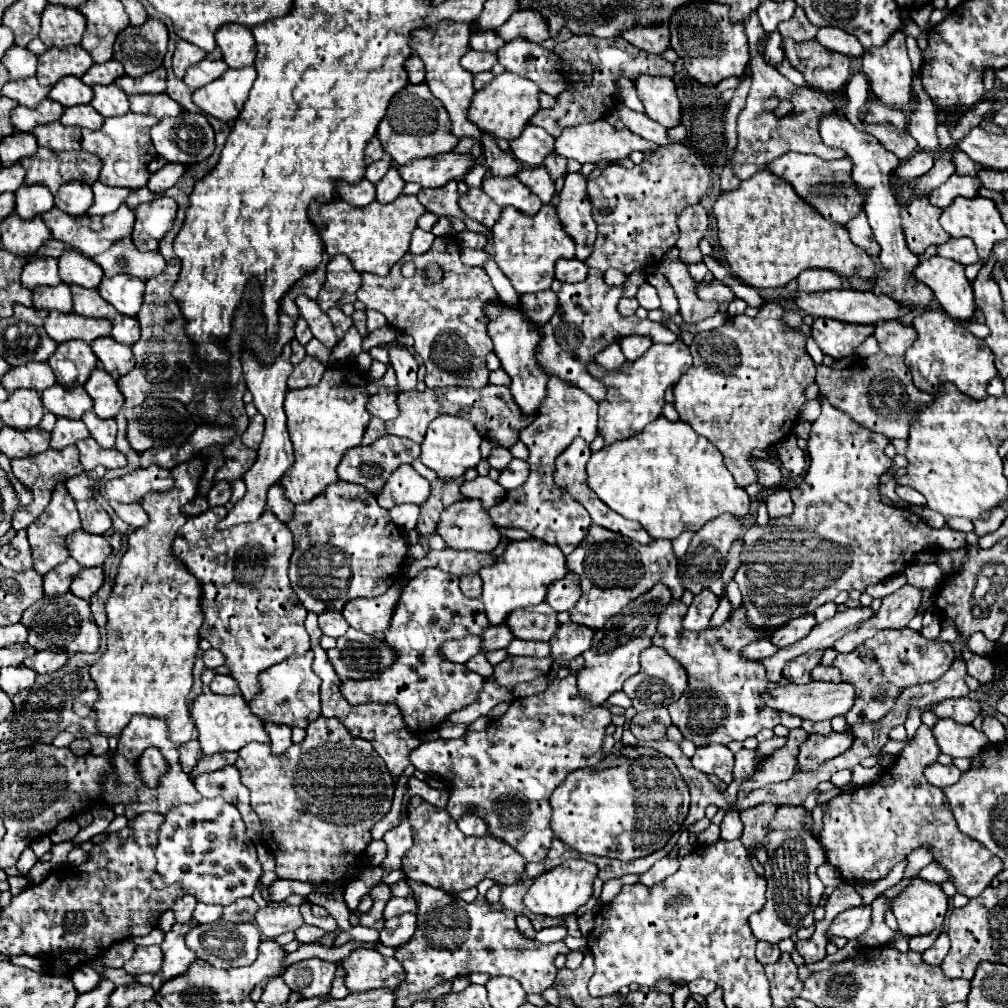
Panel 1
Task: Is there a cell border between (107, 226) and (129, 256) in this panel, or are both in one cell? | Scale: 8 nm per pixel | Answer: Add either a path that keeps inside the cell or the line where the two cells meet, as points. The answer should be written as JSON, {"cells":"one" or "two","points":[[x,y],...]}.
{"cells":"two","points":[[93,258],[100,253],[108,252],[108,249],[111,249],[112,245],[115,245],[120,239],[131,236]]}

